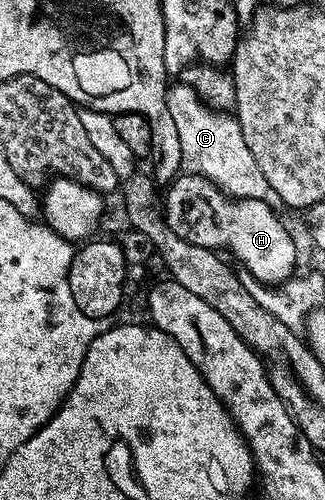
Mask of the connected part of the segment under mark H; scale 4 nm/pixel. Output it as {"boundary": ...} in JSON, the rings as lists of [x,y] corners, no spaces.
{"boundary":[[[216,183],[207,186],[207,247],[222,249],[232,255],[232,260],[239,259],[238,266],[248,275],[252,275],[258,283],[278,285],[296,274],[295,239],[287,232],[287,227],[275,216],[267,199],[233,199],[226,195]]]}

